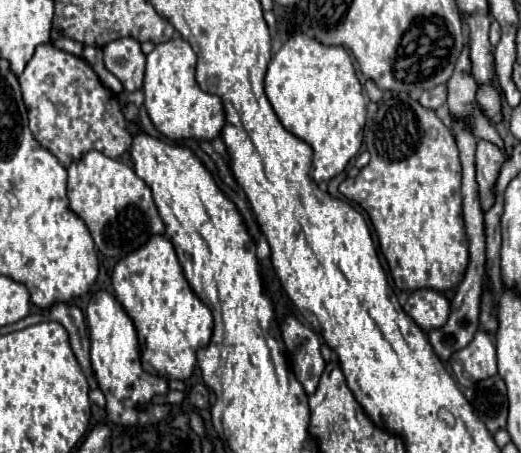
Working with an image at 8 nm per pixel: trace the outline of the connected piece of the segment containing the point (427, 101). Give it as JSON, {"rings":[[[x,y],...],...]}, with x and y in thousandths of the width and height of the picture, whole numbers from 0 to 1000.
{"rings":[[[845,185],[829,199],[814,199],[806,212],[806,230],[825,243],[837,243],[841,234],[856,230],[856,185]]]}

